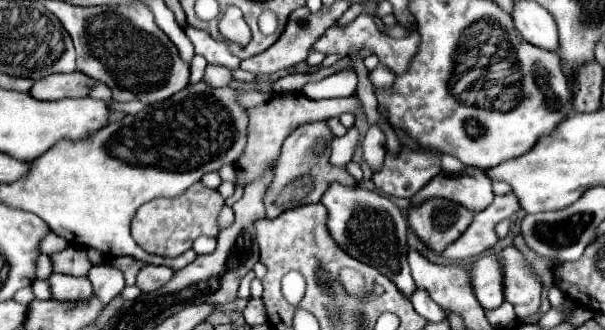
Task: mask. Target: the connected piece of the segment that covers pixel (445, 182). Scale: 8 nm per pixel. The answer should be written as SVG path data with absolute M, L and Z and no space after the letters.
M469 168L461 176L445 176L443 172L437 174L421 192L415 194L413 204L423 204L431 198L453 200L473 212L481 212L493 202L495 194L485 172L481 168Z

